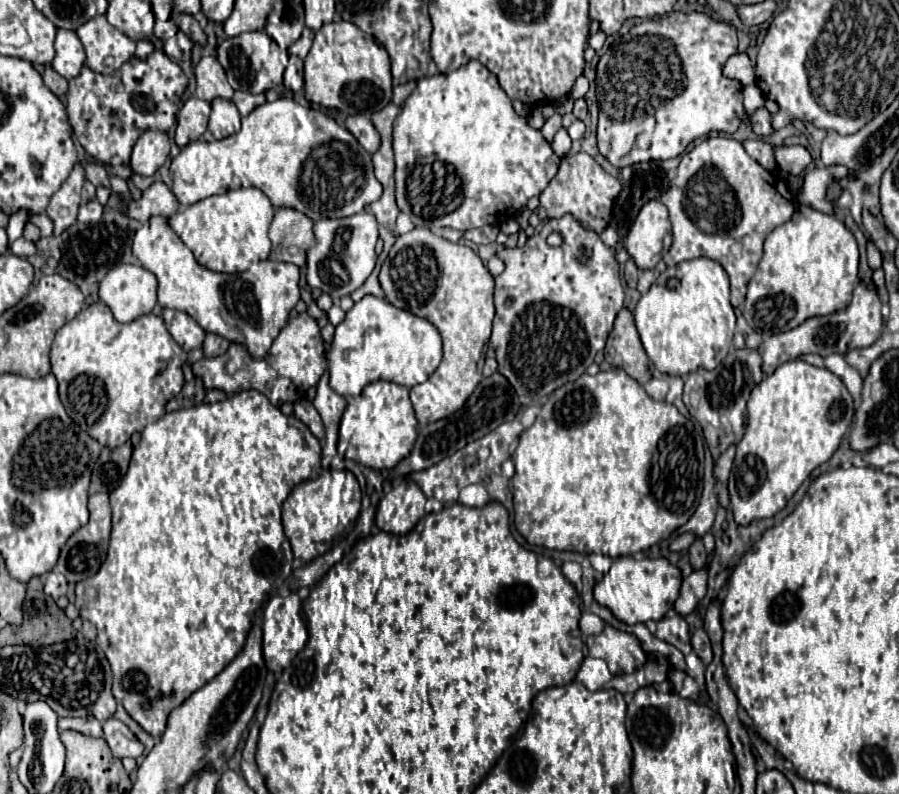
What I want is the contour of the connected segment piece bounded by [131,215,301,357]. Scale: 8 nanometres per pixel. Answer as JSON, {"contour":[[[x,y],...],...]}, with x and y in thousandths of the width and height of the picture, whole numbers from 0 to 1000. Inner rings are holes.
{"contour":[[[172,271],[152,288],[146,309],[157,334],[175,346],[175,374],[179,387],[210,394],[228,417],[241,419],[255,429],[273,432],[281,450],[295,450],[304,427],[321,402],[321,392],[333,379],[333,336],[326,331],[290,329],[270,344],[241,344],[221,334],[186,283],[184,271]]]}

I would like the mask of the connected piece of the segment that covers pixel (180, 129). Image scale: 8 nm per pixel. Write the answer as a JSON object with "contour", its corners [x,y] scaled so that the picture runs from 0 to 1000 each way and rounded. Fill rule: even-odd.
{"contour":[[[212,122],[206,127],[197,145],[197,168],[195,180],[199,185],[206,185],[212,178],[219,178],[230,165],[230,150],[235,142],[235,132],[226,125]]]}

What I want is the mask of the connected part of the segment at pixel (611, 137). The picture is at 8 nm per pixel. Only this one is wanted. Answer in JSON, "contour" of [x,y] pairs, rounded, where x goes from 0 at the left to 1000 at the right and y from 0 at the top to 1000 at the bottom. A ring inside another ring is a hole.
{"contour":[[[746,16],[706,31],[695,47],[677,59],[664,82],[664,178],[669,195],[691,213],[715,203],[749,200],[758,195],[771,175],[791,165],[818,168],[829,147],[824,105],[802,94],[802,82],[818,67],[820,39],[809,29],[793,26],[786,16]]]}

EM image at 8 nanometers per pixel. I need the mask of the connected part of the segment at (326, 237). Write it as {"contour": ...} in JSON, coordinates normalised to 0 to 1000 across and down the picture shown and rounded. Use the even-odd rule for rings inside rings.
{"contour":[[[402,266],[382,276],[357,276],[348,283],[348,293],[353,304],[341,316],[341,359],[364,369],[370,382],[377,382],[379,374],[399,364],[417,339],[417,306],[422,301],[417,271]]]}

